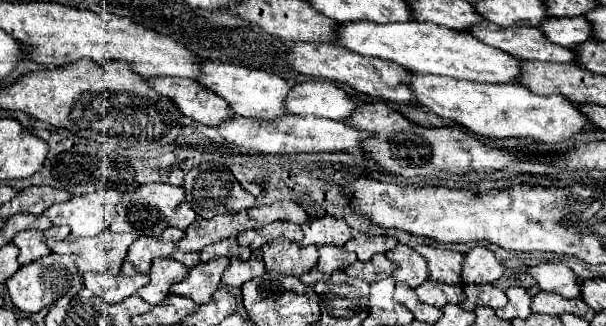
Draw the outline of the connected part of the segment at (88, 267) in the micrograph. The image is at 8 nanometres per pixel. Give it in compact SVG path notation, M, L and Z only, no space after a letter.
M106 229L100 235L84 239L64 239L64 241L46 241L50 251L62 255L76 255L76 269L80 275L86 271L92 273L110 273L118 275L128 253L128 247L138 239L136 233L114 233Z

